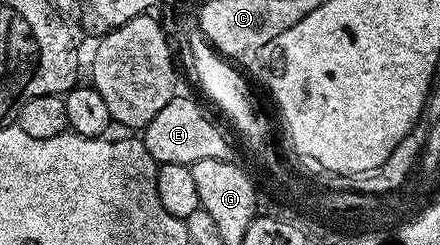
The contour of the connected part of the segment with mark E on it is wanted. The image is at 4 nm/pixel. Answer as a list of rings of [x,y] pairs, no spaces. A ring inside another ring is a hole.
[[[173,97],[165,108],[141,130],[143,147],[153,156],[157,164],[185,164],[192,166],[197,160],[230,159],[231,146],[225,135],[219,131],[219,126],[191,98]]]

